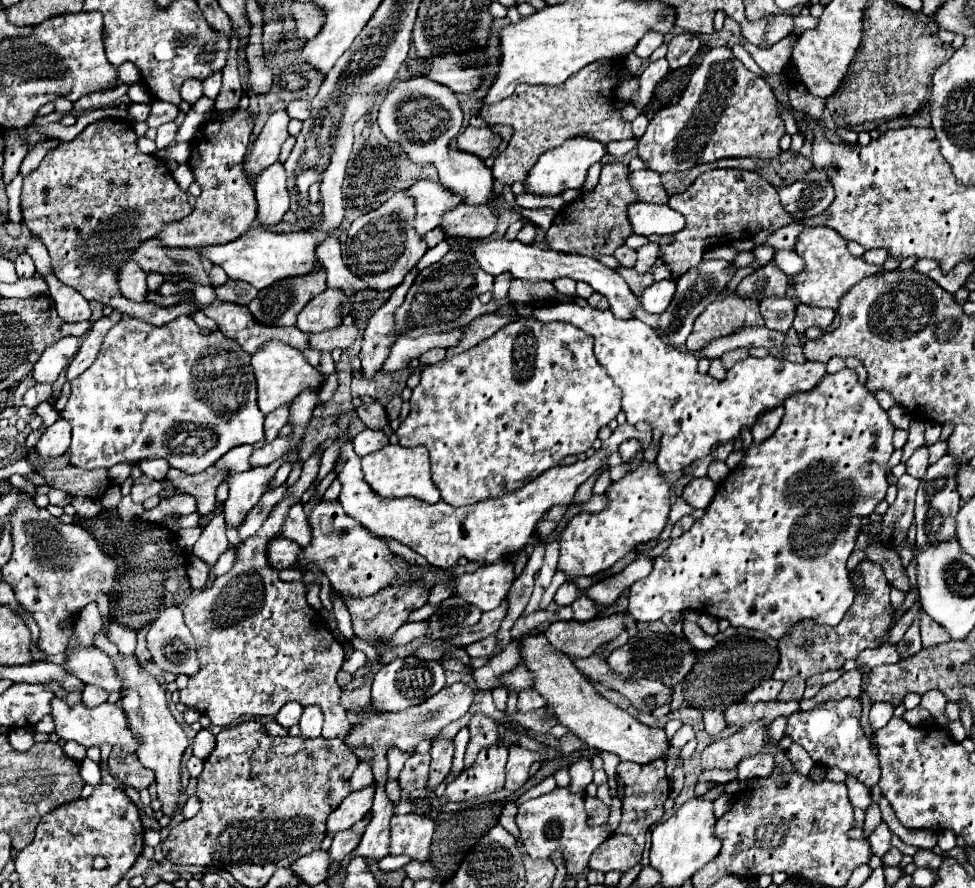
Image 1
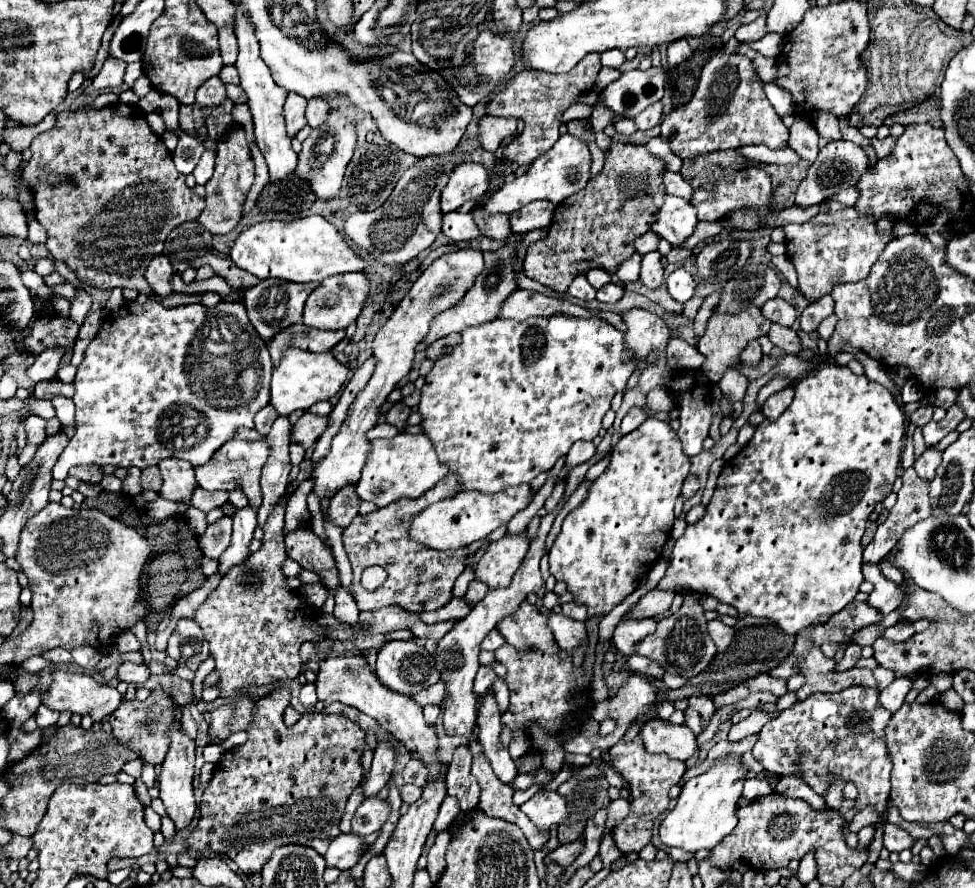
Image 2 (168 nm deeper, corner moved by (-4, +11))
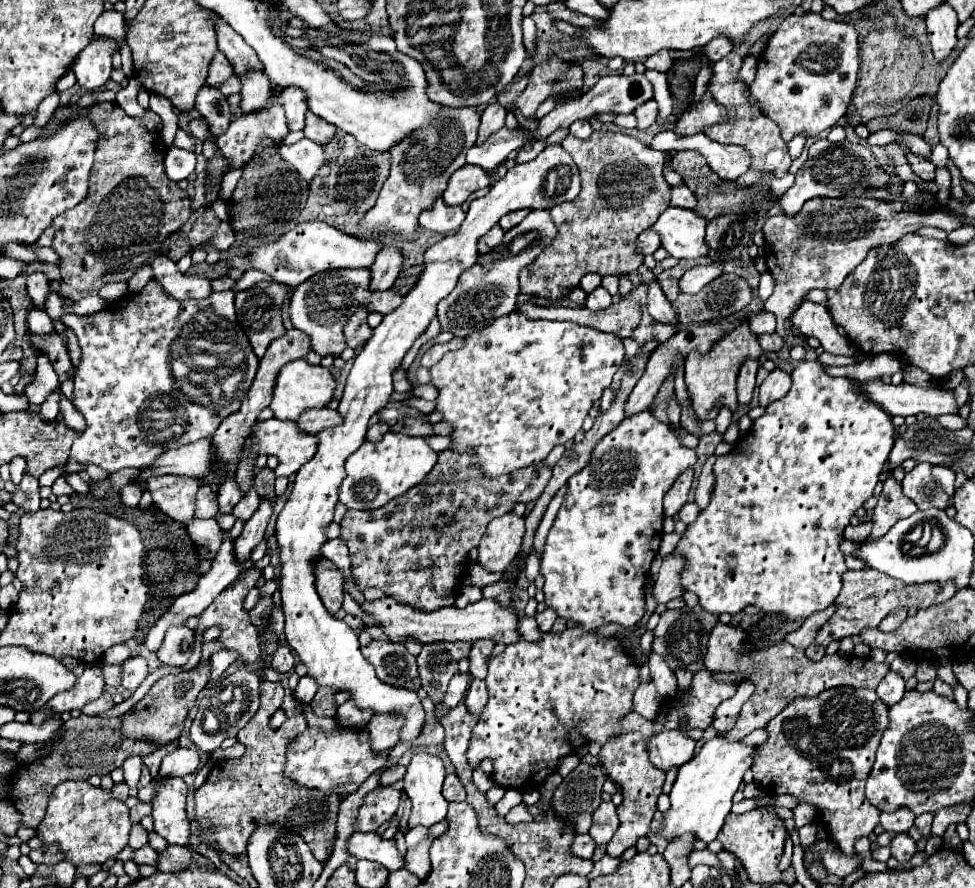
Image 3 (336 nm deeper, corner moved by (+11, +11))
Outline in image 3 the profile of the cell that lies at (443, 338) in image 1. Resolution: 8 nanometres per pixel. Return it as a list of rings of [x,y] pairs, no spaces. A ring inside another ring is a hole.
[[[540,209],[532,211],[520,225],[516,225],[516,229],[506,231],[498,249],[492,249],[492,253],[484,255],[480,253],[476,265],[472,265],[460,275],[456,289],[438,303],[440,331],[450,331],[456,337],[466,337],[468,333],[490,325],[494,319],[512,313],[516,309],[516,295],[520,291],[520,269],[532,263],[538,257],[538,253],[554,239],[554,235],[556,227],[550,219],[550,213]]]

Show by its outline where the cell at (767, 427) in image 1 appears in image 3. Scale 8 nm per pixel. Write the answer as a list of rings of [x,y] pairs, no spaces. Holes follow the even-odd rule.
[[[774,369],[766,379],[764,383],[760,385],[760,391],[758,391],[758,397],[760,397],[760,407],[768,407],[772,401],[776,399],[782,399],[788,391],[790,391],[790,375],[780,371],[780,369]]]

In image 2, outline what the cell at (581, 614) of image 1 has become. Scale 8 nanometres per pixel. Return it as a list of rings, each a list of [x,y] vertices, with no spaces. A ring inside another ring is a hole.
[[[573,601],[571,603],[565,603],[565,605],[561,605],[561,613],[563,615],[567,615],[567,617],[571,617],[571,619],[579,619],[579,621],[587,621],[587,609],[583,609],[581,605],[575,605]]]

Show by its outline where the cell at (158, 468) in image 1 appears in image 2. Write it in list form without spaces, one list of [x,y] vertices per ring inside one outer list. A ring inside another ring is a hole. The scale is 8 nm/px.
[[[167,459],[159,463],[159,469],[163,475],[163,485],[159,489],[159,495],[169,501],[179,501],[189,505],[193,491],[197,489],[193,465],[183,459]]]

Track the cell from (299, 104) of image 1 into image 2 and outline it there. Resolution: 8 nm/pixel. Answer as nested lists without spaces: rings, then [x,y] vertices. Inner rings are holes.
[[[309,101],[307,105],[307,123],[311,129],[319,129],[323,127],[323,123],[327,121],[329,117],[329,103],[327,101]]]

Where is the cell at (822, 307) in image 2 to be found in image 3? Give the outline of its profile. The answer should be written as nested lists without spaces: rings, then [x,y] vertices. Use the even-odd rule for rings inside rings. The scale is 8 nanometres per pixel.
[[[802,301],[796,313],[790,317],[792,325],[806,337],[816,337],[826,353],[832,355],[854,355],[856,345],[838,335],[834,321],[830,319],[828,311],[824,305],[812,303],[812,301]]]

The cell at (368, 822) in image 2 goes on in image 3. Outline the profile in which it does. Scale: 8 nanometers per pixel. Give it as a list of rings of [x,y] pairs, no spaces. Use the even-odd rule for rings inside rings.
[[[376,787],[364,797],[354,821],[356,831],[376,831],[386,819],[390,819],[400,805],[402,791],[392,787]]]

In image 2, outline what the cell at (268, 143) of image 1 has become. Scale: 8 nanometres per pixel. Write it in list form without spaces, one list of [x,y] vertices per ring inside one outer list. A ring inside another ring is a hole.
[[[289,93],[283,113],[285,113],[285,121],[287,121],[287,133],[291,133],[291,137],[295,137],[307,125],[305,107],[307,107],[305,97],[301,97],[299,93]]]

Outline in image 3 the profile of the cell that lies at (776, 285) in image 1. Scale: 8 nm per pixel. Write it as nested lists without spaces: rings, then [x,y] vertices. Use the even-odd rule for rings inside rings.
[[[722,273],[710,281],[700,293],[680,293],[676,301],[678,319],[682,323],[702,323],[712,319],[724,319],[744,309],[754,297],[754,289],[744,277],[734,273]]]

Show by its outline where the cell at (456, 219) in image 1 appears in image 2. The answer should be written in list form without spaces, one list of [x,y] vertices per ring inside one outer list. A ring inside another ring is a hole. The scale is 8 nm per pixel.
[[[475,207],[471,211],[475,217],[475,223],[481,231],[481,235],[497,241],[507,241],[511,237],[511,227],[509,227],[509,217],[507,215],[489,215],[483,213],[483,207]]]

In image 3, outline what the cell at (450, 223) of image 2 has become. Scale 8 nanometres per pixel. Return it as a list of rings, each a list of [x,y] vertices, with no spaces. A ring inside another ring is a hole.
[[[442,197],[436,199],[432,209],[428,209],[420,215],[420,227],[442,233],[442,235],[456,231],[462,221],[464,221],[464,211],[460,207],[444,205]]]

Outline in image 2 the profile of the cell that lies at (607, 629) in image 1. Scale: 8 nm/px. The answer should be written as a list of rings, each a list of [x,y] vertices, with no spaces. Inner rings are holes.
[[[653,589],[653,591],[649,591],[631,611],[629,611],[629,615],[625,615],[625,617],[629,617],[629,619],[643,619],[643,617],[657,617],[657,615],[661,615],[661,613],[665,613],[665,611],[669,611],[669,607],[671,607],[671,603],[673,603],[673,597],[675,597],[675,591],[661,591],[661,589]]]

